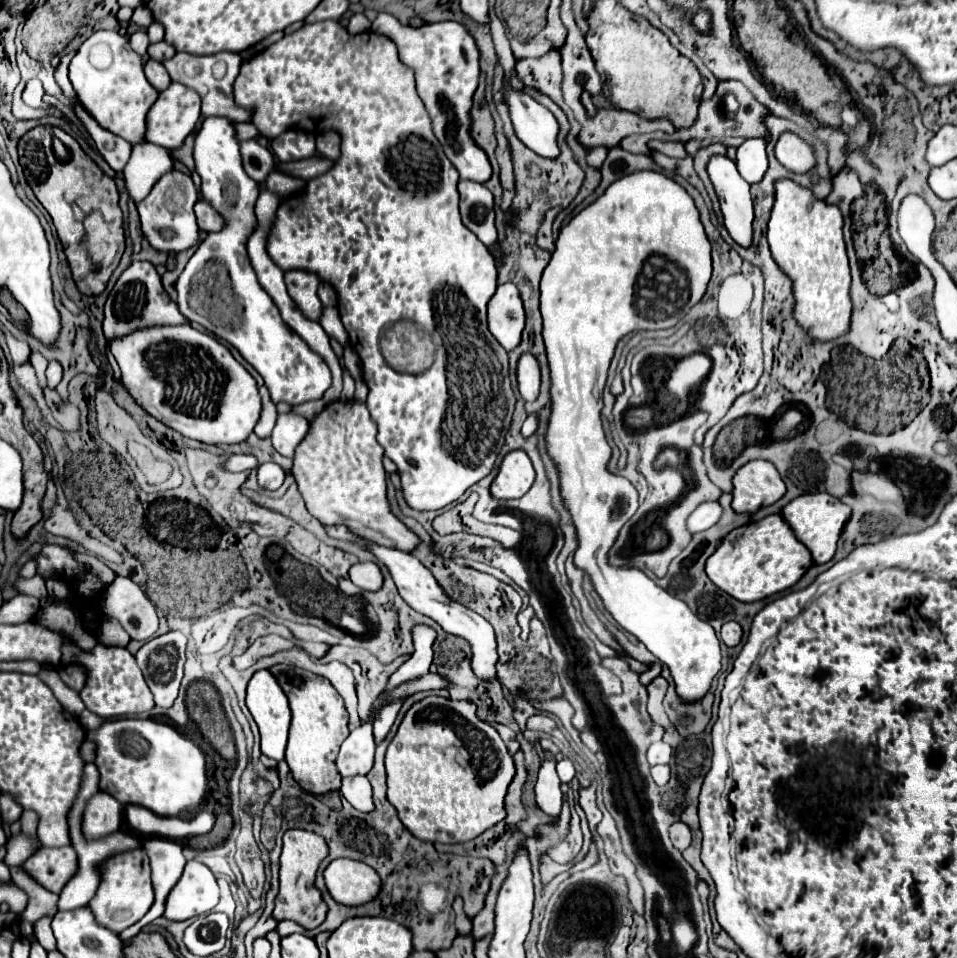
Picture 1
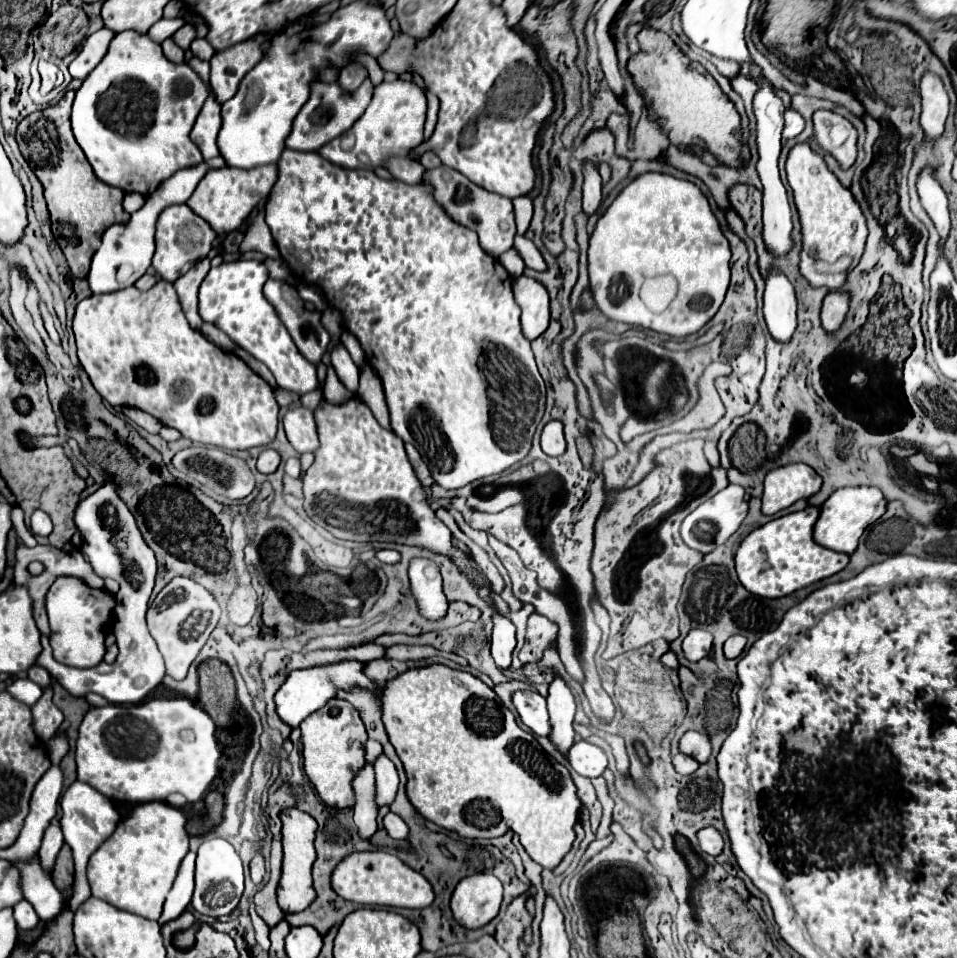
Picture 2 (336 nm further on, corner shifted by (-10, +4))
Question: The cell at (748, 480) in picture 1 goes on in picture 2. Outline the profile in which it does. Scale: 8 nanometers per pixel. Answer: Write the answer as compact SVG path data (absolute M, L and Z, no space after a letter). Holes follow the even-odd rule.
M787 464L775 468L765 478L763 514L777 514L801 498L811 498L821 490L821 476L807 464Z

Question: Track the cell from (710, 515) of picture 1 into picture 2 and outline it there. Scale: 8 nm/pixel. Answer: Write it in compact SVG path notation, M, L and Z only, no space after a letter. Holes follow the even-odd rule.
M729 484L725 490L721 490L719 494L715 494L707 502L703 502L697 510L693 510L683 520L681 538L689 548L693 548L701 554L709 554L719 544L725 544L725 540L743 524L743 520L747 518L747 512L749 512L749 502L745 500L745 490L741 486Z

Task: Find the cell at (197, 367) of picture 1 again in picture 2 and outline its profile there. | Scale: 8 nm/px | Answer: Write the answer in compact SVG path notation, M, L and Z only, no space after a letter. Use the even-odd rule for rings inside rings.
M159 280L147 292L131 286L81 300L73 318L73 332L83 370L89 374L101 398L111 406L131 406L149 412L163 426L177 428L185 438L205 446L249 450L273 442L279 424L279 406L273 388L233 352L221 350L187 324L171 282Z

